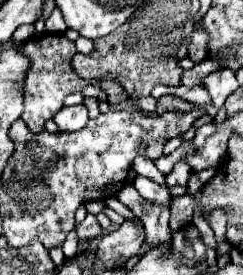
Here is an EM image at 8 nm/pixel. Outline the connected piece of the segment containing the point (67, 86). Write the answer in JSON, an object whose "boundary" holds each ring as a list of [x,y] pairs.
{"boundary":[[[43,34],[31,38],[21,44],[21,52],[31,60],[31,66],[23,80],[25,110],[21,114],[21,120],[27,124],[31,132],[43,132],[45,122],[63,108],[65,96],[71,92],[81,92],[89,84],[89,80],[79,78],[71,68],[71,60],[75,56],[75,44],[65,34]]]}

